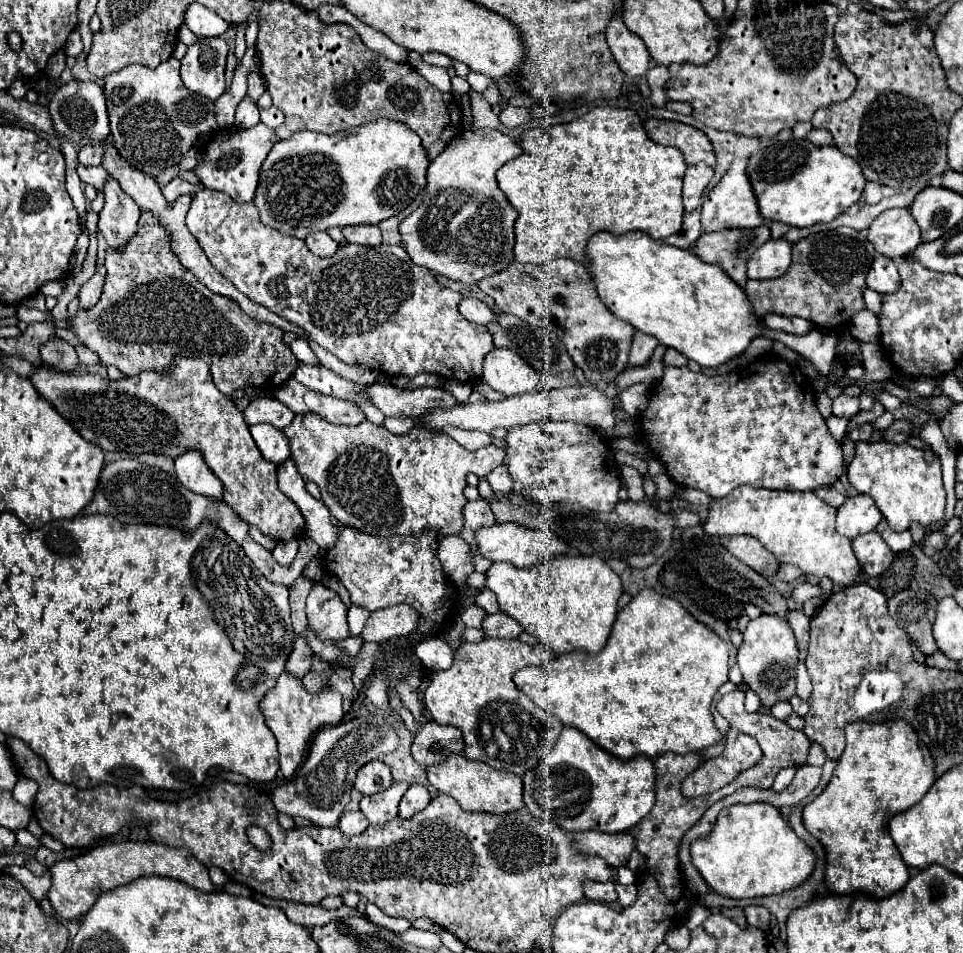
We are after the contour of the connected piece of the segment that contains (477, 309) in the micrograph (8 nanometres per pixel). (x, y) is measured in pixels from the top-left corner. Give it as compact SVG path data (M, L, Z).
M463 297L461 303L459 303L459 313L463 317L467 317L469 321L475 321L475 323L481 323L481 325L487 325L489 321L495 319L493 311L483 301L479 301L475 297L467 297L467 299Z

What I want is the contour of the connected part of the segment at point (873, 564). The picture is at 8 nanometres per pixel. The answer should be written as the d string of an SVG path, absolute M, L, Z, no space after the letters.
M877 531L855 537L853 551L855 551L855 557L857 557L863 573L867 573L869 577L881 575L893 561L893 551L879 537Z

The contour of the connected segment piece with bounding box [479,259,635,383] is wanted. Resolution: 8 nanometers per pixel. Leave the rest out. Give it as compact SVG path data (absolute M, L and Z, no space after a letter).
M555 259L543 265L511 263L509 269L485 277L479 287L495 299L497 311L517 315L529 325L555 331L569 349L573 363L583 369L589 383L613 381L629 365L635 327L615 319L615 315L603 307L593 285L593 277L583 263L575 263L571 259Z

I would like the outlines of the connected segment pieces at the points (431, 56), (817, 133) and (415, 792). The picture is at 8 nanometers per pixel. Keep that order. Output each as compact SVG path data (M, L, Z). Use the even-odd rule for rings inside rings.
M423 53L421 55L421 59L425 61L425 63L429 63L429 65L439 65L439 67L453 67L453 59L451 57L447 57L447 55L443 55L443 53Z
M813 129L807 139L809 139L811 143L815 143L815 145L833 145L833 137L831 137L831 133L825 131L825 129Z
M411 785L399 805L399 817L403 819L411 819L415 813L419 813L423 807L427 807L427 803L431 801L431 795L427 791L427 787L423 785Z

